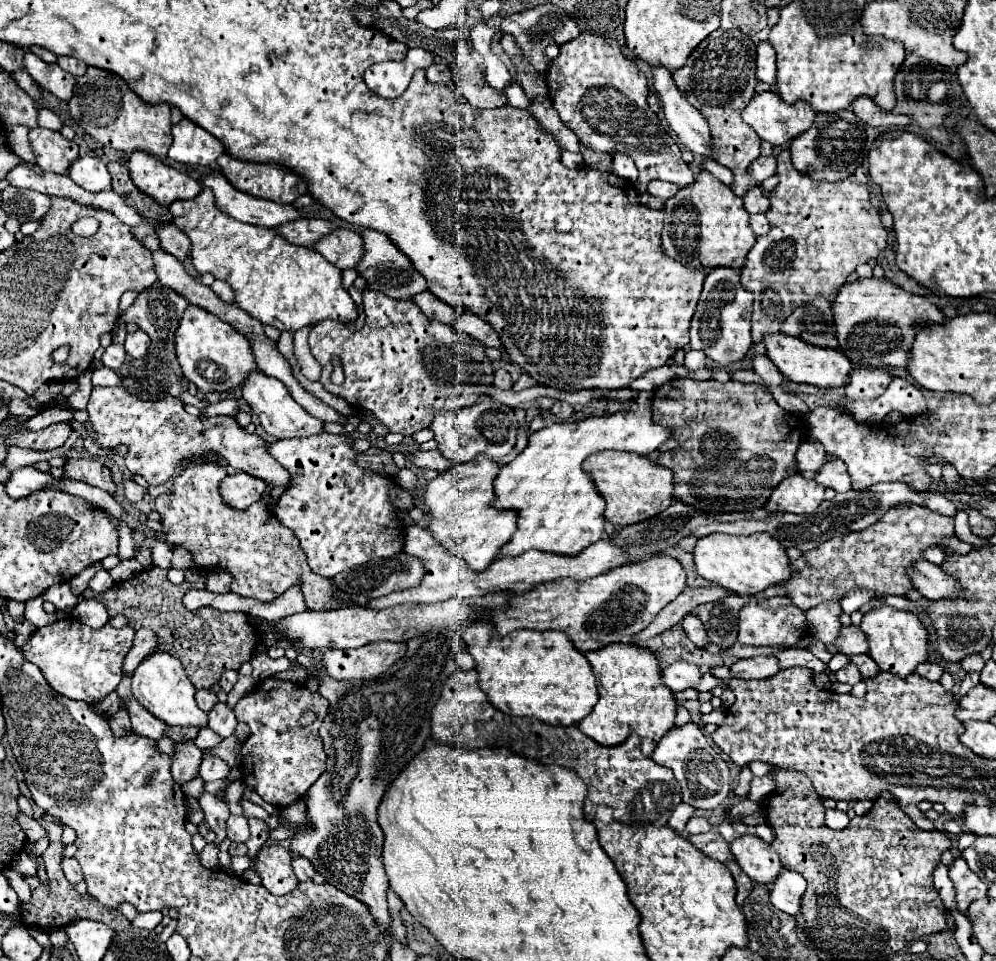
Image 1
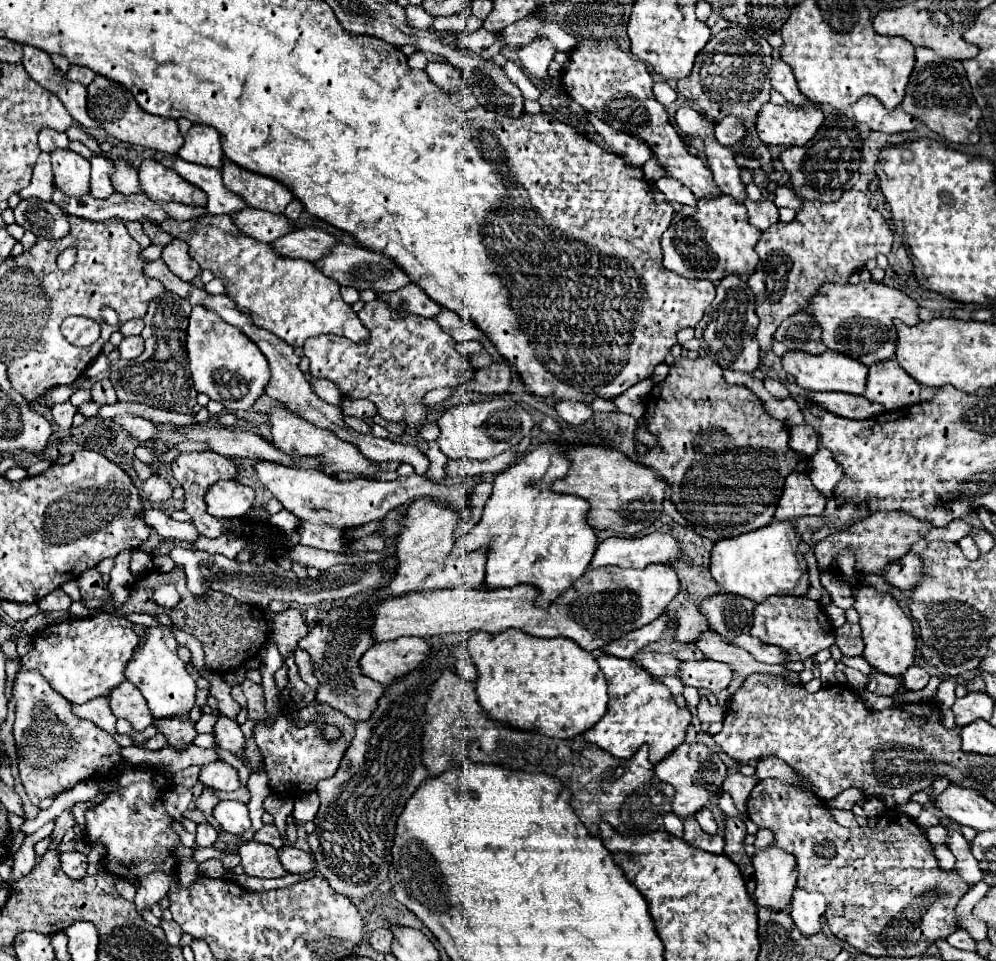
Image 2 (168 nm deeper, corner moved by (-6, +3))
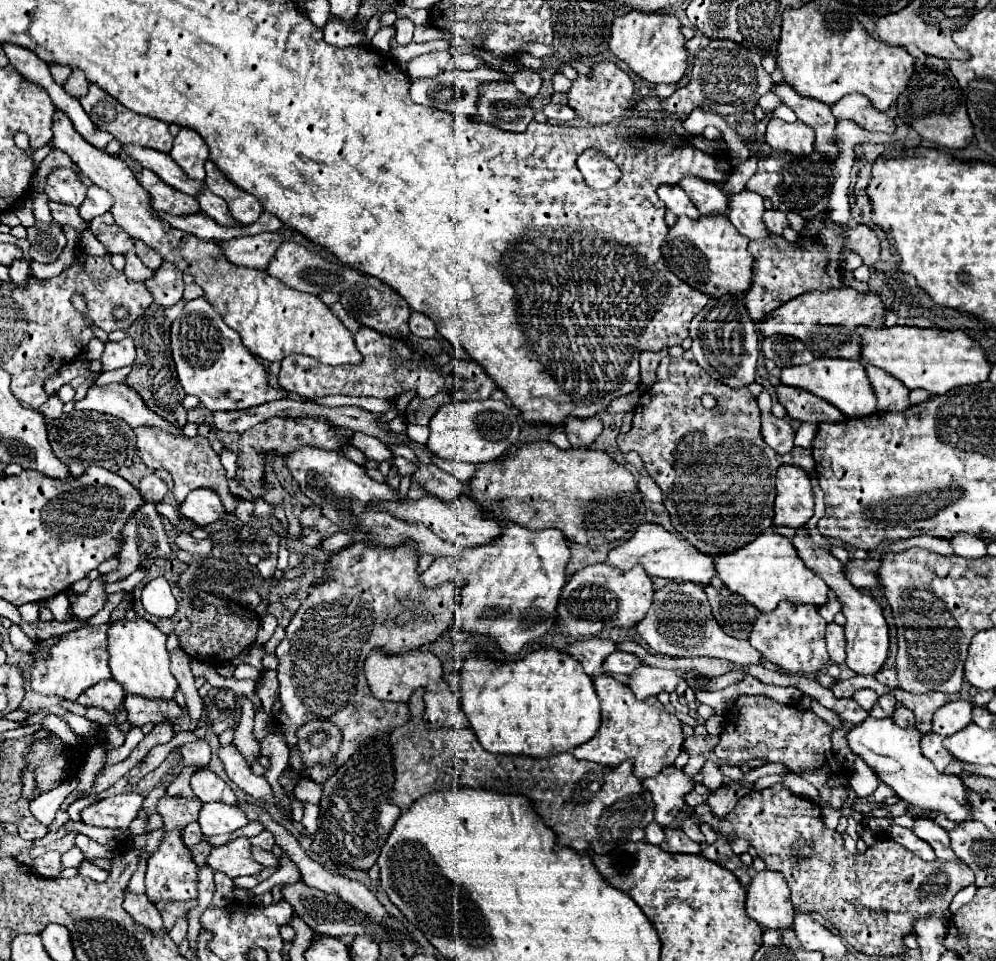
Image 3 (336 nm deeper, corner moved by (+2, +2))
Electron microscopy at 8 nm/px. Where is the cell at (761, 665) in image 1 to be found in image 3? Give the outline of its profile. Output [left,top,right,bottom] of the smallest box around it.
[627,667,683,699]

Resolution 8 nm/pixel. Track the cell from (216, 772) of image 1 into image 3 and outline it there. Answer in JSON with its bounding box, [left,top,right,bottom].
[191,769,237,805]

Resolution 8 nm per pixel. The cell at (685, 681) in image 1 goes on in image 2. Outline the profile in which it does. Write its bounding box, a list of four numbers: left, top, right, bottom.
[633,652,683,676]

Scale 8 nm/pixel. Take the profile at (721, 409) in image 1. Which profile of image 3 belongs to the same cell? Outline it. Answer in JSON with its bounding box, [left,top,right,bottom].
[617,355,781,553]

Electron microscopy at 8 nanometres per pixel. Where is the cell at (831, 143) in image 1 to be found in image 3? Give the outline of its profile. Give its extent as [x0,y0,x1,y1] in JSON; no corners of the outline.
[745,151,835,219]

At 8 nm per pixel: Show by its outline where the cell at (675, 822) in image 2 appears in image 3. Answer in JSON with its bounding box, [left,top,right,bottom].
[643,823,665,845]

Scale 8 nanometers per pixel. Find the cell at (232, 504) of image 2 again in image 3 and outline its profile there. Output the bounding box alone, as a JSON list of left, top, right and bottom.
[179,489,225,527]

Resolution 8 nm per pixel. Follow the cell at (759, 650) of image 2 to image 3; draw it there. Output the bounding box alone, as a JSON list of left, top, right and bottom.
[637,581,761,665]

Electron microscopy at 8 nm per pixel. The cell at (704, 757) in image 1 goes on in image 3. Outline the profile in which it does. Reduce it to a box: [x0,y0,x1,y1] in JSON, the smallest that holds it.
[643,767,693,829]

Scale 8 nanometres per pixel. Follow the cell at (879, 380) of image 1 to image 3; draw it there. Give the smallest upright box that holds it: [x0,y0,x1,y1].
[865,365,909,411]

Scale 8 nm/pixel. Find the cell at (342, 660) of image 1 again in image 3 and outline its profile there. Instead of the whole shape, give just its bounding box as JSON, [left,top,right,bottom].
[365,651,469,729]

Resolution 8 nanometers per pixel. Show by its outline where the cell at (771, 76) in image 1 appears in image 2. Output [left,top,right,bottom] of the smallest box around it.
[769,60,807,106]

